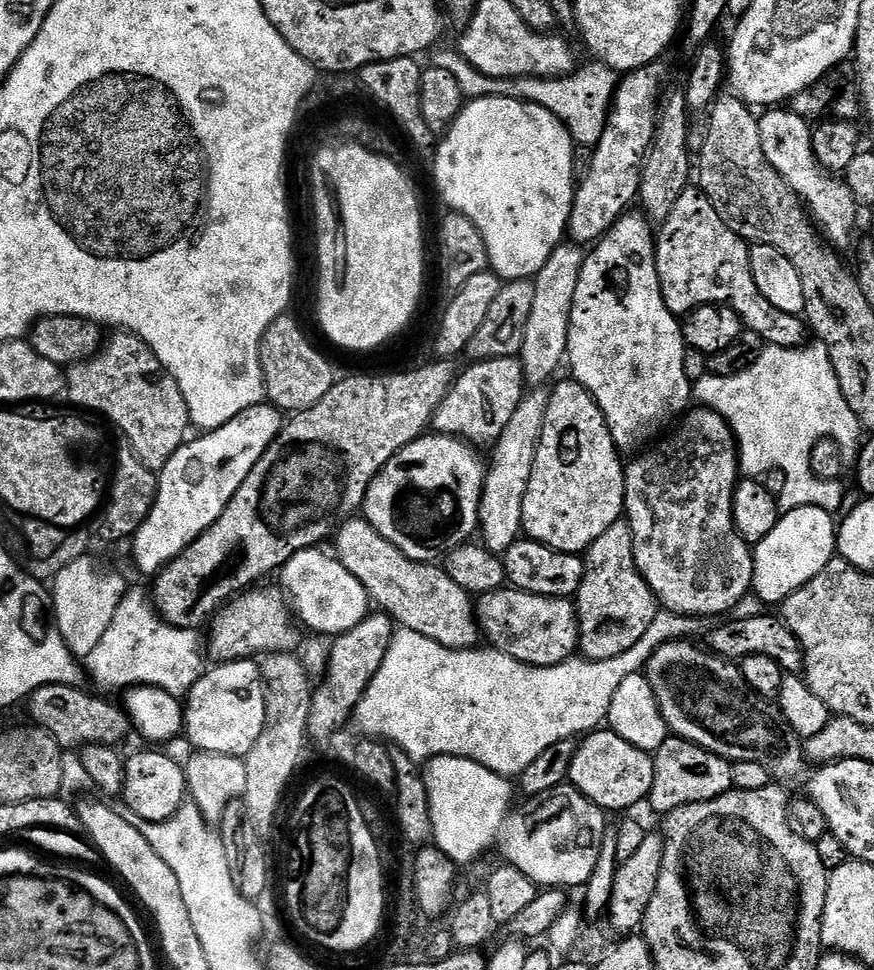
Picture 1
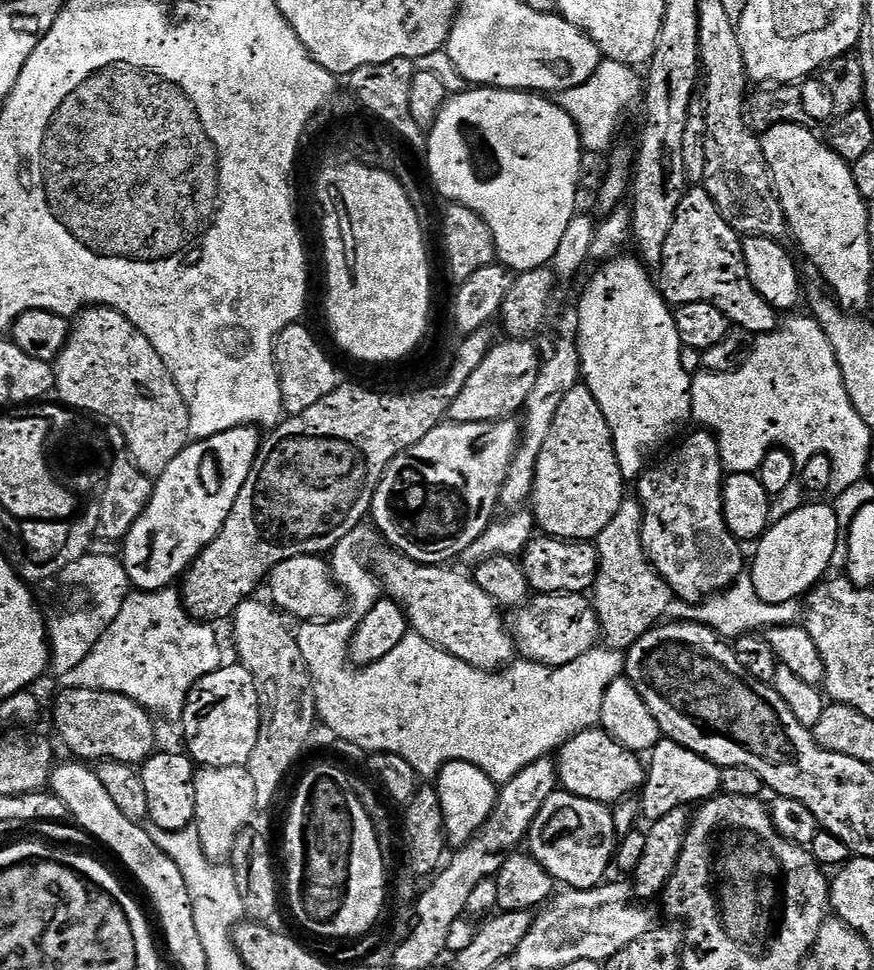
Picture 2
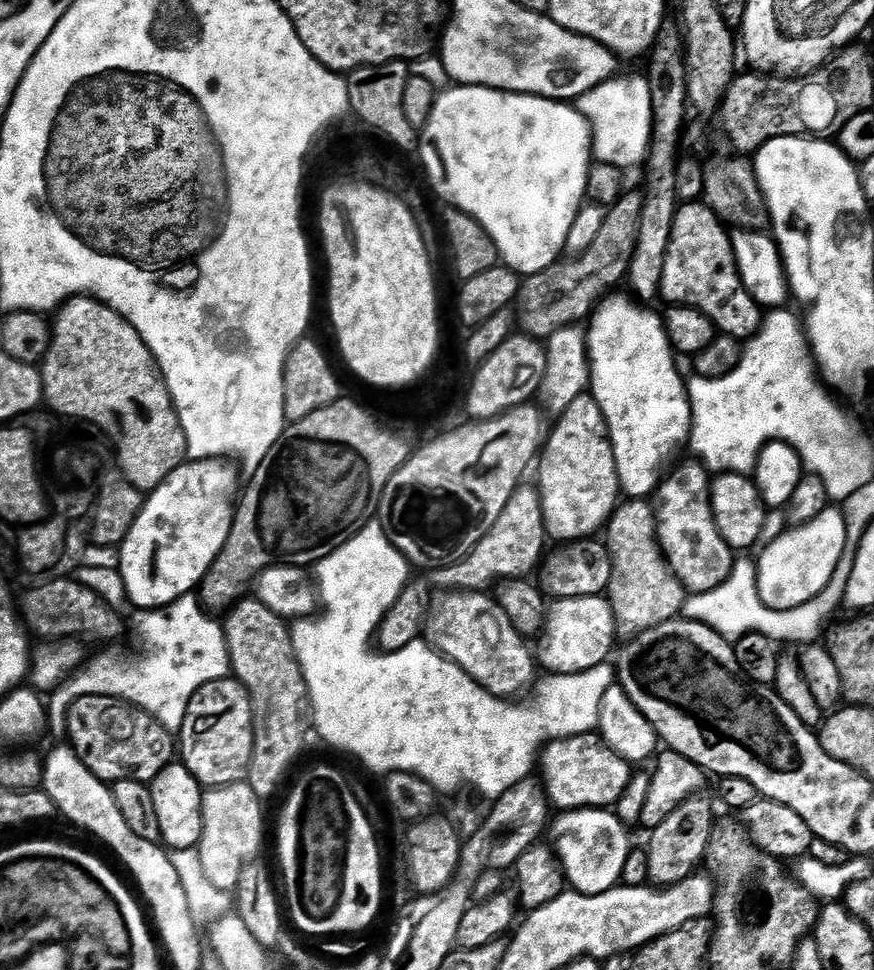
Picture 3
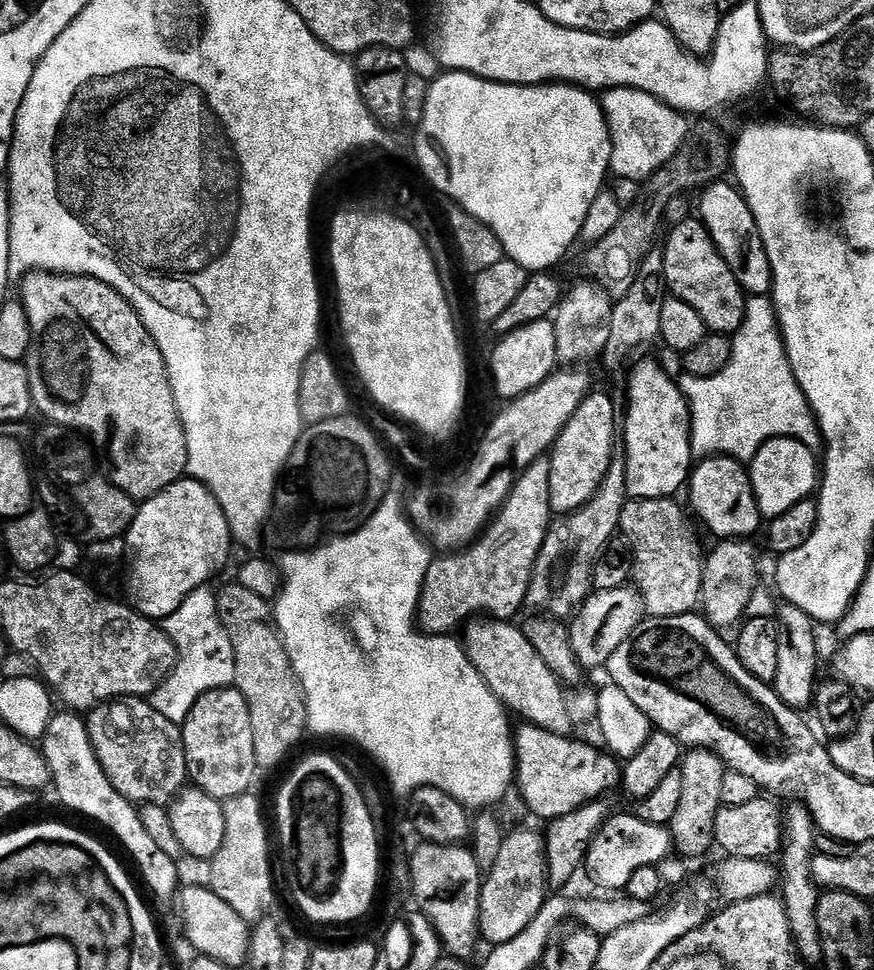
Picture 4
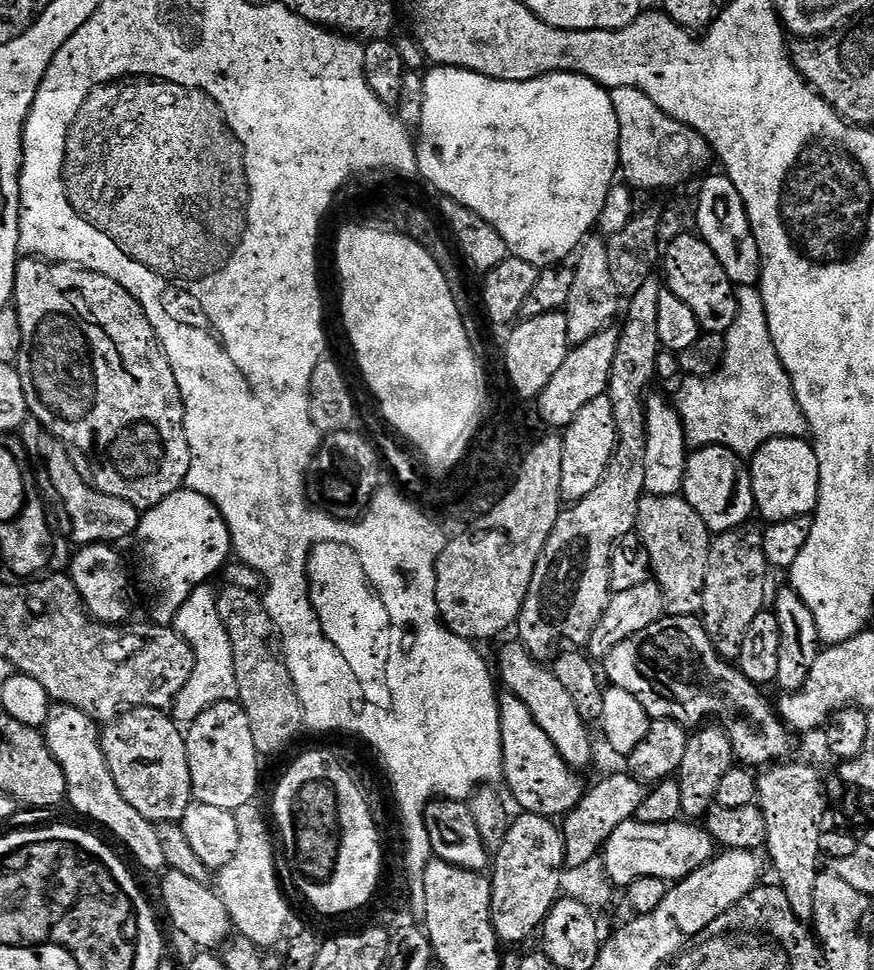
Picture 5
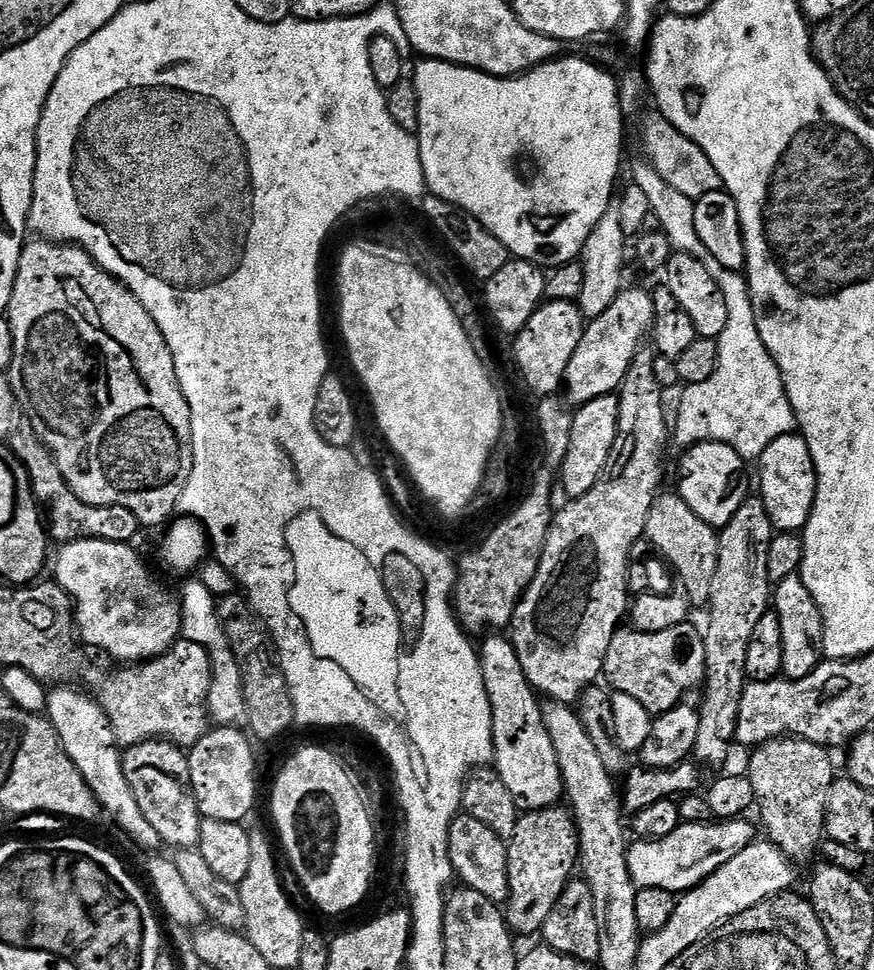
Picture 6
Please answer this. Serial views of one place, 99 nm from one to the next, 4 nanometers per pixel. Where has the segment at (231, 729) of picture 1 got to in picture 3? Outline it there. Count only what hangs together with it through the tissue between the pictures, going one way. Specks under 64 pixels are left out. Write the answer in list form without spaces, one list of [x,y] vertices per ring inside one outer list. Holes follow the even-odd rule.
[[[235,678],[206,682],[206,686],[202,686],[198,690],[198,694],[194,694],[194,698],[190,698],[186,718],[178,733],[178,756],[188,767],[190,774],[194,774],[194,778],[205,789],[241,783],[248,774],[253,746],[252,703],[248,697],[248,691]]]

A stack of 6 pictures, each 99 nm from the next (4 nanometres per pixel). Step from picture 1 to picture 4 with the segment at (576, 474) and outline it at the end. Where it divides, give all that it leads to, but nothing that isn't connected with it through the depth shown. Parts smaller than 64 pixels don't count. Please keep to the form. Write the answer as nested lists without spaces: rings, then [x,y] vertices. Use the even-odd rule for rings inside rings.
[[[589,391],[584,401],[578,406],[578,410],[566,422],[566,426],[560,431],[560,437],[550,449],[550,502],[552,511],[556,514],[571,514],[576,509],[592,499],[592,495],[600,489],[600,484],[608,472],[610,462],[614,459],[612,443],[618,440],[618,412],[616,416],[616,404],[604,392]]]

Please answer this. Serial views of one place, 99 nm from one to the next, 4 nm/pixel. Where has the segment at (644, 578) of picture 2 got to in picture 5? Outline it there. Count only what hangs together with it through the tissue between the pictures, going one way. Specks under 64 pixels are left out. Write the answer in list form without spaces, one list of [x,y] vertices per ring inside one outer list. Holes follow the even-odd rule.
[[[645,495],[636,515],[635,531],[649,552],[650,572],[664,592],[665,601],[671,607],[673,604],[677,613],[695,613],[700,607],[700,595],[704,592],[706,566],[714,539],[706,522],[698,518],[694,506],[690,506],[683,495]]]

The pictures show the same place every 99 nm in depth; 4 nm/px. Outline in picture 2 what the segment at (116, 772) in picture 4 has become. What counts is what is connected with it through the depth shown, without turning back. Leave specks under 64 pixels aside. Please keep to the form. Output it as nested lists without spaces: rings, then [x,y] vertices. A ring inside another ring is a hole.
[[[64,688],[56,696],[52,720],[56,723],[56,732],[60,735],[61,742],[76,755],[73,757],[84,762],[116,760],[119,764],[140,766],[158,748],[155,724],[157,721],[148,709],[113,692]]]

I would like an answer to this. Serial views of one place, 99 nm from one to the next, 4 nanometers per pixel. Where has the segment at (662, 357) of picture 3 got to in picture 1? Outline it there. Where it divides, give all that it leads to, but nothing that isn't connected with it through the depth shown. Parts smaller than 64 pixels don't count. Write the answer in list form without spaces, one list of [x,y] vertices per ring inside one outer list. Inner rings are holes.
[[[623,214],[617,217],[616,221],[612,223],[612,227],[591,245],[590,251],[584,257],[584,265],[582,265],[578,274],[577,282],[574,286],[572,306],[568,311],[566,364],[572,367],[572,373],[570,373],[571,379],[575,383],[582,385],[592,395],[594,402],[600,407],[604,415],[604,422],[612,435],[612,440],[616,444],[617,449],[620,450],[636,447],[636,449],[639,449],[641,446],[655,441],[665,431],[664,423],[672,419],[672,421],[675,421],[681,414],[689,411],[690,405],[694,400],[694,384],[691,379],[688,381],[688,374],[684,370],[684,352],[686,353],[686,345],[684,343],[682,324],[677,317],[673,316],[672,311],[668,309],[660,294],[653,229],[648,229],[650,227],[649,221],[643,215],[632,215]]]

